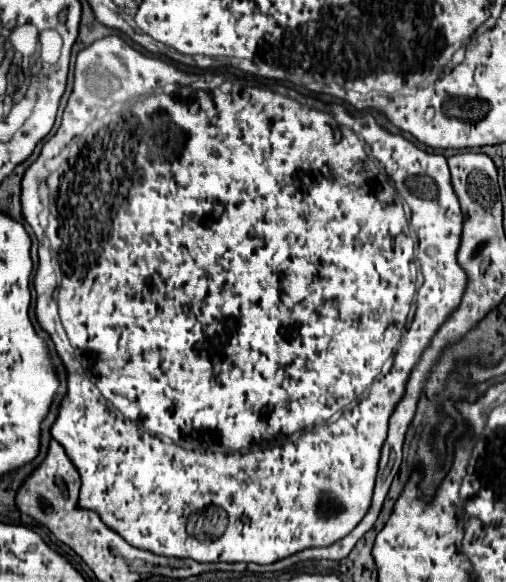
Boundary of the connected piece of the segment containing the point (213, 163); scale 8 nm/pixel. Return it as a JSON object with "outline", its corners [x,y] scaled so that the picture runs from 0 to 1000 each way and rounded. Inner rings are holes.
{"outline":[[[211,62],[211,65],[200,65],[200,69],[192,69],[192,72],[184,72],[184,76],[180,76],[180,79],[172,79],[172,82],[164,82],[164,86],[160,86],[160,89],[156,89],[156,93],[152,93],[152,110],[148,110],[148,141],[144,141],[144,158],[140,158],[140,165],[136,165],[136,175],[132,175],[132,182],[128,182],[128,192],[125,192],[125,213],[121,213],[121,216],[117,216],[117,223],[113,223],[113,230],[109,230],[109,234],[105,234],[105,237],[101,237],[101,241],[93,241],[93,244],[89,244],[89,247],[85,247],[85,254],[81,254],[81,265],[77,265],[77,271],[73,271],[73,278],[69,278],[69,282],[61,282],[61,285],[57,285],[57,289],[53,289],[53,292],[49,292],[49,302],[45,302],[45,333],[42,333],[42,351],[45,351],[45,371],[49,371],[49,378],[53,378],[53,381],[57,381],[57,385],[61,385],[61,392],[69,392],[69,395],[73,395],[73,405],[81,405],[81,395],[85,395],[85,392],[81,392],[81,385],[77,385],[77,368],[81,368],[81,361],[85,361],[85,351],[81,351],[81,347],[77,347],[77,309],[85,309],[85,302],[93,302],[93,285],[89,285],[89,282],[93,282],[93,275],[101,275],[101,268],[113,268],[113,265],[117,265],[117,261],[121,261],[121,258],[125,258],[125,254],[128,254],[128,251],[132,251],[132,247],[136,247],[136,244],[140,244],[140,251],[132,251],[132,254],[128,254],[128,258],[125,258],[125,261],[121,261],[121,265],[117,265],[117,268],[113,268],[113,278],[117,278],[117,282],[113,282],[113,292],[109,292],[109,296],[105,296],[105,299],[101,299],[101,302],[97,302],[97,309],[93,309],[93,316],[97,316],[97,326],[101,326],[101,333],[97,333],[97,388],[93,388],[93,405],[97,405],[97,412],[101,412],[101,430],[105,430],[105,433],[109,433],[109,430],[117,430],[117,450],[121,450],[121,464],[125,464],[125,485],[121,485],[121,498],[117,498],[117,540],[113,540],[113,529],[109,529],[109,502],[113,502],[113,495],[117,495],[117,481],[121,481],[121,474],[117,474],[117,471],[113,471],[113,467],[109,467],[109,464],[105,464],[105,457],[101,457],[101,433],[97,433],[97,426],[77,426],[77,464],[73,464],[73,474],[69,474],[69,498],[73,498],[73,533],[69,533],[69,536],[73,536],[73,550],[77,550],[77,557],[81,557],[81,564],[85,564],[85,567],[93,567],[93,570],[97,570],[97,577],[101,577],[101,584],[105,584],[105,588],[109,588],[109,598],[113,598],[113,605],[117,605],[117,612],[121,612],[121,619],[125,619],[125,625],[128,625],[128,632],[132,632],[132,643],[136,643],[136,646],[132,646],[132,684],[125,684],[125,694],[121,694],[121,704],[117,704],[117,715],[113,715],[113,725],[109,725],[109,729],[105,729],[105,735],[101,735],[101,746],[105,746],[105,753],[109,753],[109,756],[113,756],[113,759],[121,759],[121,763],[125,763],[125,766],[128,766],[128,773],[132,773],[132,780],[136,780],[136,787],[140,787],[140,790],[144,790],[144,797],[148,797],[148,801],[152,801],[152,808],[156,808],[156,814],[160,814],[160,825],[164,825],[164,832],[160,832],[160,856],[156,856],[156,866],[160,866],[160,873],[172,873],[172,876],[184,876],[184,880],[192,880],[192,883],[196,883],[196,890],[200,890],[200,893],[204,893],[204,900],[211,900],[211,907],[219,907],[219,911],[223,911],[223,914],[231,914],[231,918],[235,918],[235,921],[243,921],[243,924],[247,924],[247,928],[251,928],[251,935],[267,935],[267,942],[283,942],[283,945],[291,945],[291,948],[306,948],[306,952],[314,952],[314,955],[346,955],[346,959],[381,959],[381,962],[389,962],[389,966],[504,966],[504,969],[536,969],[536,966],[547,966],[547,962],[555,962],[555,959],[563,959],[563,955],[575,955],[575,952],[583,952],[583,948],[591,948],[591,945],[603,945],[603,942],[615,942],[615,938],[646,938],[646,935],[658,935],[658,931],[666,931],[666,928],[674,928],[674,924],[678,924],[678,921],[686,921],[686,918],[690,918],[690,914],[694,914],[694,911],[698,911],[698,907],[702,907],[702,904],[706,904],[706,900],[709,900],[709,893],[713,893],[713,890],[717,890],[717,887],[721,887],[721,880],[725,880],[725,873],[729,873],[729,866],[733,866],[733,849],[737,849],[737,832],[741,832],[741,814],[745,814],[745,797],[749,797],[749,773],[753,773],[753,763],[757,763],[757,759],[761,759],[761,749],[765,749],[765,722],[769,722],[769,715],[773,715],[773,708],[777,708],[777,701],[781,701],[781,694],[785,694],[785,691],[789,691],[789,684],[792,684],[792,680],[796,680],[796,667],[800,667],[800,656],[804,656],[804,646],[808,646],[808,639],[812,639],[812,632],[816,632],[816,629],[820,629],[820,622],[824,622],[824,615],[828,615],[828,608],[832,608],[832,605],[836,605],[836,598],[840,598],[840,595],[844,595],[844,591],[848,591],[848,584],[852,584],[852,577],[856,577],[856,574],[860,574],[860,567],[864,567],[864,564],[868,564],[868,560],[872,560],[872,557],[875,557],[875,553],[879,553],[879,546],[883,546],[883,543],[887,543],[887,540],[891,540],[891,536],[895,536],[895,533],[899,533],[899,529],[903,529],[903,526],[907,526],[907,519],[911,519],[911,509],[915,509],[915,498],[919,498],[919,485],[923,485],[923,474],[919,474],[919,467],[915,467],[915,464],[911,464],[911,460],[907,460],[907,454],[903,454],[903,443],[899,443],[899,436],[903,436],[903,426],[907,426],[907,405],[911,405],[911,385],[915,385],[915,371],[911,371],[911,361],[907,361],[907,344],[903,344],[903,337],[899,337],[899,330],[895,330],[895,323],[891,323],[891,309],[887,309],[887,289],[883,289],[883,275],[879,275],[879,268],[872,268],[872,265],[844,265],[844,261],[836,261],[836,258],[832,258],[832,254],[824,254],[824,251],[820,251],[820,247],[812,247],[812,244],[808,244],[808,241],[800,241],[800,237],[796,237],[796,234],[781,234],[781,230],[769,230],[769,227],[765,227],[765,223],[757,223],[757,220],[749,220],[749,216],[745,216],[745,210],[741,210],[741,203],[737,203],[737,199],[733,199],[733,196],[721,196],[721,199],[709,199],[709,203],[702,203],[702,227],[698,227],[698,223],[694,223],[694,220],[682,220],[682,216],[674,216],[674,213],[666,213],[666,210],[662,210],[662,203],[658,203],[658,199],[650,199],[650,196],[642,196],[642,192],[634,192],[634,189],[619,189],[619,186],[611,186],[611,182],[599,182],[599,179],[591,179],[591,175],[587,175],[587,172],[575,172],[575,168],[567,168],[567,165],[555,165],[555,162],[543,162],[543,158],[536,158],[536,155],[516,155],[516,151],[504,151],[504,148],[488,148],[488,151],[476,151],[476,148],[468,148],[468,144],[457,144],[457,141],[441,141],[441,144],[437,144],[437,148],[433,148],[433,151],[425,151],[425,155],[421,155],[421,151],[417,151],[417,148],[413,148],[413,144],[409,144],[409,141],[393,141],[393,137],[389,137],[389,141],[381,141],[381,137],[377,137],[377,141],[374,141],[374,144],[366,144],[366,131],[381,131],[381,127],[358,127],[358,120],[350,120],[350,117],[346,117],[346,113],[338,113],[338,110],[330,110],[330,107],[322,107],[322,103],[314,103],[314,100],[302,100],[302,96],[287,96],[287,93],[279,93],[279,89],[271,89],[271,86],[267,86],[267,82],[259,82],[259,79],[255,79],[255,76],[251,76],[251,72],[243,72],[243,69],[239,69],[239,65],[235,65],[235,62]],[[334,141],[342,141],[342,144],[358,144],[358,148],[354,148],[354,151],[350,151],[350,155],[346,155],[346,158],[342,158],[342,162],[338,162],[338,165],[334,165],[334,162],[322,162],[322,158],[314,158],[314,151],[322,151],[322,148],[326,148],[326,144],[334,144]],[[271,172],[275,172],[275,175],[279,175],[279,186],[283,186],[283,203],[279,203],[279,199],[275,199],[275,203],[271,203],[271,206],[267,206],[267,199],[259,199],[259,192],[243,192],[243,199],[192,199],[192,192],[196,192],[196,189],[200,189],[200,186],[204,186],[204,189],[219,189],[219,186],[223,186],[223,182],[227,182],[227,179],[247,179],[247,182],[255,182],[255,179],[263,179],[263,175],[271,175]],[[741,271],[745,271],[745,275],[749,275],[749,278],[753,278],[753,282],[757,282],[757,289],[761,289],[761,292],[765,292],[765,299],[769,299],[769,302],[773,302],[773,309],[777,309],[777,313],[773,313],[773,309],[769,309],[769,306],[765,306],[765,302],[757,302],[757,292],[753,292],[753,285],[749,285],[749,289],[745,289],[745,275],[741,275]],[[777,316],[781,316],[781,323],[785,323],[785,326],[789,326],[789,337],[796,337],[796,323],[800,323],[800,347],[804,347],[804,351],[808,351],[808,357],[812,357],[812,375],[810,375],[810,388],[812,388],[812,392],[814,392],[814,395],[818,395],[818,399],[820,399],[820,402],[822,402],[822,407],[824,407],[824,411],[826,411],[826,419],[828,419],[828,433],[826,433],[826,438],[824,438],[824,443],[826,443],[826,448],[828,448],[828,452],[830,452],[830,464],[832,464],[832,471],[834,471],[834,473],[836,473],[836,488],[832,488],[832,495],[828,495],[828,502],[824,502],[824,533],[820,533],[820,543],[816,543],[816,553],[812,553],[812,555],[810,555],[810,557],[808,557],[808,558],[806,558],[806,564],[804,564],[804,570],[800,570],[800,577],[796,577],[796,581],[792,581],[792,588],[789,588],[789,577],[792,577],[792,564],[796,564],[796,560],[800,560],[800,546],[804,546],[804,536],[808,536],[808,526],[812,526],[812,515],[816,515],[816,505],[820,505],[820,454],[816,454],[816,402],[812,402],[812,392],[808,392],[808,381],[804,381],[804,375],[800,375],[800,364],[796,364],[796,354],[792,354],[792,344],[789,344],[789,340],[785,340],[785,330],[781,330],[781,323],[777,323]],[[113,546],[119,546],[119,553],[121,553],[121,557],[125,557],[125,564],[128,564],[128,570],[132,570],[132,577],[136,577],[136,588],[140,588],[140,591],[144,591],[144,595],[140,595],[140,591],[136,591],[136,588],[132,588],[132,584],[125,584],[125,581],[121,581],[121,574],[113,574]],[[785,588],[789,588],[789,598],[785,598],[785,605],[781,605],[781,615],[777,615],[777,629],[773,629],[773,636],[769,636],[769,643],[765,643],[765,646],[757,646],[757,649],[749,649],[749,653],[741,653],[741,649],[745,649],[745,646],[749,646],[749,639],[753,639],[753,629],[757,629],[757,622],[761,622],[761,619],[765,619],[765,615],[769,615],[769,612],[773,612],[773,608],[777,608],[777,598],[781,598],[781,591],[785,591]],[[168,636],[172,636],[172,639],[180,639],[180,643],[184,643],[184,648],[180,648],[180,649],[176,649],[176,646],[172,646],[172,643],[168,643]],[[417,866],[425,866],[425,869],[433,869],[433,873],[441,873],[441,876],[445,876],[445,880],[449,880],[449,904],[445,904],[445,911],[441,911],[441,918],[437,918],[437,928],[389,928],[389,924],[377,924],[377,921],[374,921],[374,918],[370,918],[370,890],[374,890],[374,887],[377,887],[377,883],[385,883],[385,880],[393,880],[393,876],[401,876],[401,873],[405,873],[405,869],[417,869]]]}

